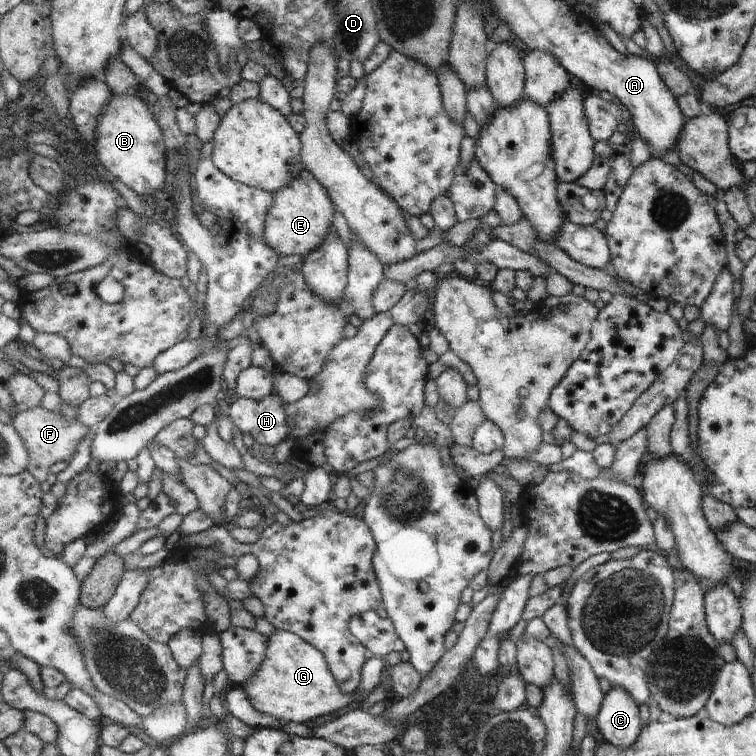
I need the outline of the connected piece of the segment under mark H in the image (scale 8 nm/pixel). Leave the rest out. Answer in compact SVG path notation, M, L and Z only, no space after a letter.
M277 393L263 400L238 397L230 404L229 417L242 432L261 446L277 446L290 434L286 402Z

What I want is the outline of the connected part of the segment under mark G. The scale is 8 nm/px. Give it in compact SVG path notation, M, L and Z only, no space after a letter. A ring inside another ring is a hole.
M276 629L267 636L267 652L258 673L247 684L239 684L253 704L265 716L281 722L311 722L321 716L335 714L353 702L352 694L345 694L331 672L326 655L293 631Z

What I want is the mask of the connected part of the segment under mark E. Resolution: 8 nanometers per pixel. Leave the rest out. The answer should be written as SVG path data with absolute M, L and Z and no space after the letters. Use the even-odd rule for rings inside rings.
M303 170L289 186L273 192L274 202L266 218L265 242L281 256L306 256L311 250L323 246L326 237L334 230L335 206L323 183L309 170ZM332 199L332 200L331 200Z

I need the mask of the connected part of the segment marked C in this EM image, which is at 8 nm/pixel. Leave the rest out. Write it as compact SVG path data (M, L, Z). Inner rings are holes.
M613 686L604 698L596 722L606 742L627 750L642 733L641 715L639 702L623 687Z

